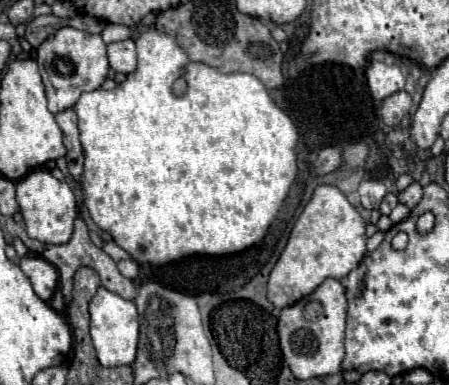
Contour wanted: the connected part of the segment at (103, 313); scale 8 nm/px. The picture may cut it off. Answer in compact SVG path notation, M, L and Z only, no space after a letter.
M100 287L90 301L90 335L98 355L98 361L104 367L118 367L118 365L132 365L136 359L136 345L138 345L138 311L134 301L120 297L118 293Z

